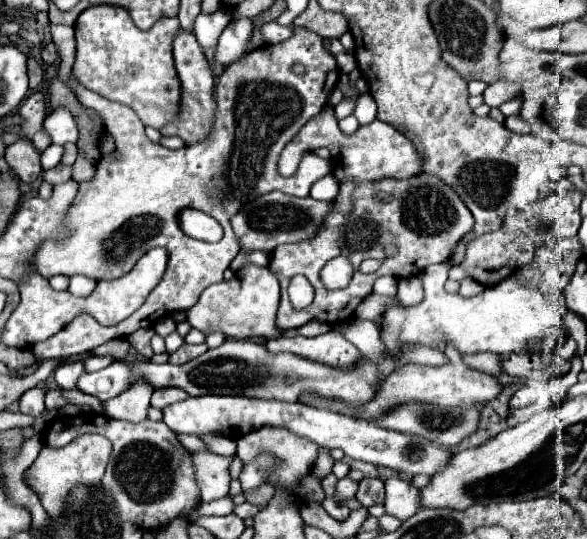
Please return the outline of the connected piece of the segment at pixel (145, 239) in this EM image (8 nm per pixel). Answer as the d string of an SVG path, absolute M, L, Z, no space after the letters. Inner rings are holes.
M295 29L291 39L259 47L225 69L215 91L217 117L213 137L201 145L185 145L177 151L151 143L133 109L121 103L111 103L81 87L71 73L71 89L85 107L103 117L105 129L115 139L121 159L101 159L97 163L97 177L79 185L79 193L67 211L65 227L69 235L63 241L49 239L39 245L31 265L47 279L53 275L85 275L101 281L123 277L149 251L149 247L165 247L169 251L169 261L163 279L151 291L149 307L143 307L143 315L151 313L151 317L127 317L115 327L103 327L83 313L59 335L31 347L37 363L89 353L101 343L127 337L141 327L153 327L165 315L191 309L199 301L203 289L223 281L223 271L239 253L239 243L229 219L241 209L241 205L275 189L287 195L307 197L311 185L331 173L330 160L321 159L312 152L303 154L293 177L281 177L277 173L277 157L295 133L315 117L323 105L327 105L329 93L337 85L337 73L337 61L323 49L321 35L309 29ZM187 207L213 215L223 227L223 239L217 243L205 243L185 235L177 217L179 211Z

